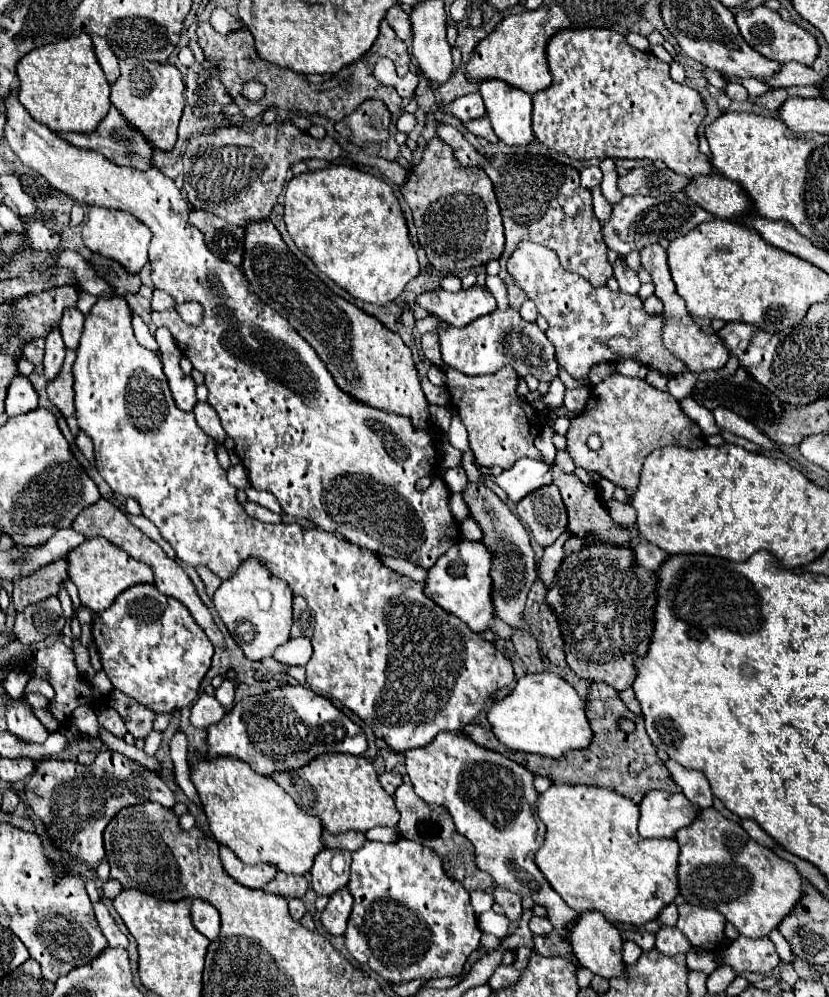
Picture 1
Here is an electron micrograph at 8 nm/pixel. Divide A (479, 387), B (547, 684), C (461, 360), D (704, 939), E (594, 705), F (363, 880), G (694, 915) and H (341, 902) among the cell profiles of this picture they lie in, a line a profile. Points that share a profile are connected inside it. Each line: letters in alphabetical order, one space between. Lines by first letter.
A
B
C
D G
E
F
H

